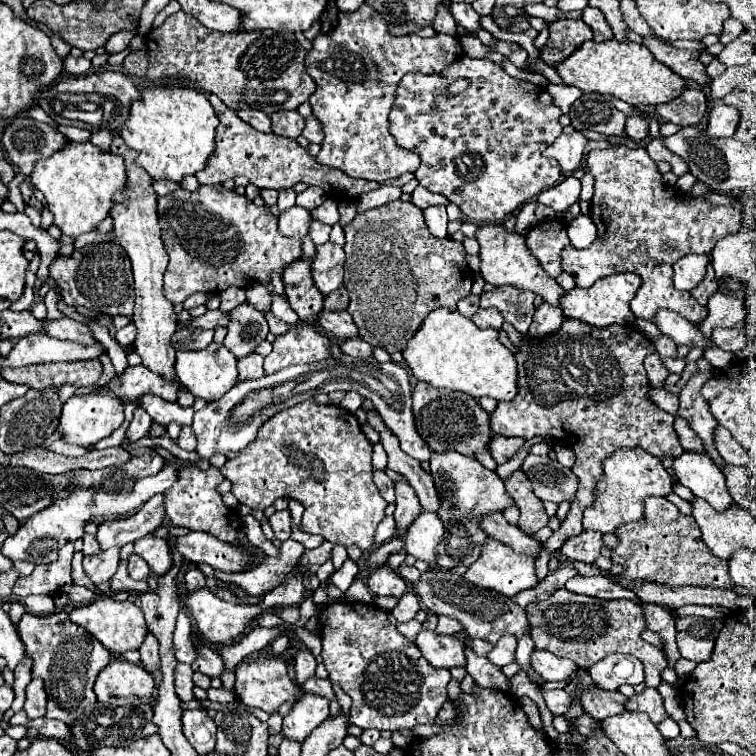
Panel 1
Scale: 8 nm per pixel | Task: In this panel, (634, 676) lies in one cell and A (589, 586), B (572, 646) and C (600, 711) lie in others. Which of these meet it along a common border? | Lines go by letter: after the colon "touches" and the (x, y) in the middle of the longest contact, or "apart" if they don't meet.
A: apart
B: touches (623, 653)
C: touches (606, 689)

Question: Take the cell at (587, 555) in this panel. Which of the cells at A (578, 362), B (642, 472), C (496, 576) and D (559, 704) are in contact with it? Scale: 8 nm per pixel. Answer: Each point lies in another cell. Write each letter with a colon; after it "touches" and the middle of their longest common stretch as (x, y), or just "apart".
A: touches (571, 536)
B: touches (594, 530)
C: apart
D: apart

